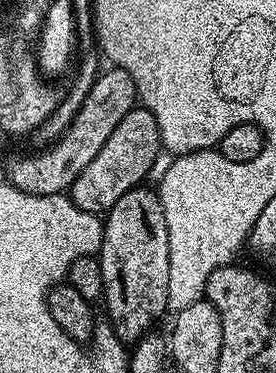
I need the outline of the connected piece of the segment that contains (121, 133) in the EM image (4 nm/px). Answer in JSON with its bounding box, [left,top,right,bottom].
[68,105,163,216]

